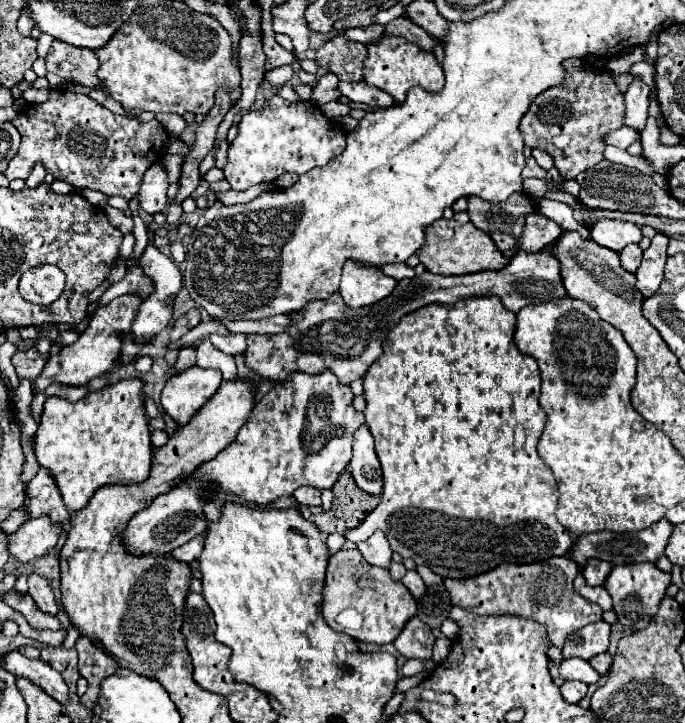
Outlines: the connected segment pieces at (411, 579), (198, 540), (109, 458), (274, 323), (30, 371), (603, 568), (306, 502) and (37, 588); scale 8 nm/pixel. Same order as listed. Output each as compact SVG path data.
M410 570L410 572L406 572L406 576L402 578L402 584L410 590L410 594L418 600L418 598L422 598L424 596L424 592L426 592L426 584L424 584L424 580L420 578L420 574L416 572L416 570Z
M200 534L200 536L192 538L190 542L186 542L184 546L176 548L172 554L174 554L174 556L178 556L178 560L182 560L182 562L188 562L188 564L190 564L192 560L196 560L196 558L200 556L202 548L204 548L204 536Z
M140 378L120 380L112 386L104 386L98 392L90 392L78 402L68 402L60 396L50 396L44 402L44 412L36 432L34 454L40 466L48 468L56 478L56 484L62 492L64 504L70 512L78 512L86 506L90 496L106 484L136 484L144 482L150 474L152 464L152 430L144 410L144 382Z
M278 314L262 320L236 320L236 322L224 322L230 332L242 332L242 334L280 334L286 332L290 326L290 314Z
M30 348L26 352L18 352L12 356L12 364L18 372L18 378L22 380L30 380L34 382L36 376L42 372L44 364L46 364L46 356L42 356L36 348Z
M588 560L584 566L582 566L582 576L586 580L588 586L602 586L608 572L610 572L612 564L610 562L604 562L604 560Z
M298 488L298 492L294 492L294 498L302 504L302 506L320 506L322 492L318 492L316 488Z
M38 574L28 576L28 586L30 586L30 596L34 598L37 606L40 606L46 614L56 614L58 612L58 603L55 595L44 578Z

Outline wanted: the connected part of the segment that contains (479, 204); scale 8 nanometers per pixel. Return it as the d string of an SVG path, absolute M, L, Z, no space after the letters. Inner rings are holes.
M514 192L504 204L490 204L478 196L468 196L470 222L490 234L502 252L518 246L526 216L536 210L536 204L526 192Z

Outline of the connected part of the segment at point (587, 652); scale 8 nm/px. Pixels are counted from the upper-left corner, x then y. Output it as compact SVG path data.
M600 620L594 624L584 626L582 630L574 632L574 636L568 636L566 644L562 646L562 658L584 658L590 660L596 654L604 654L610 644L610 624Z

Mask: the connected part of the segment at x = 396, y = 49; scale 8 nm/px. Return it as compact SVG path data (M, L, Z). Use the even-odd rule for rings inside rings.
M384 36L378 42L368 44L368 58L364 64L364 80L384 92L388 92L396 102L404 102L406 92L414 86L420 86L428 92L440 92L444 88L444 72L436 62L432 52L418 48L416 44L402 40L402 36L390 38Z

